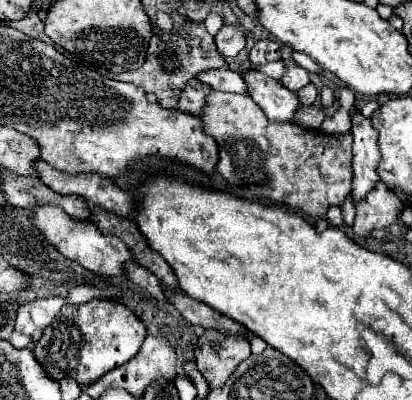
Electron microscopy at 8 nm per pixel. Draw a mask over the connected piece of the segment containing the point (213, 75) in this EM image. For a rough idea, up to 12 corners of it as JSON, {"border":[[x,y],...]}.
{"border":[[225,68],[199,74],[213,90],[247,94],[241,74]]}

